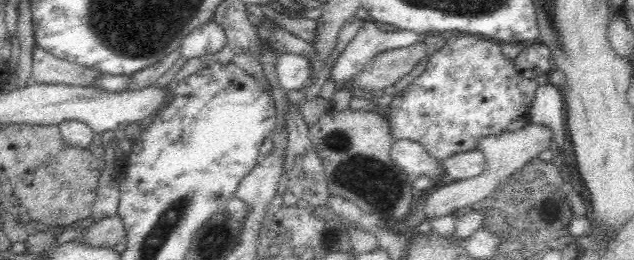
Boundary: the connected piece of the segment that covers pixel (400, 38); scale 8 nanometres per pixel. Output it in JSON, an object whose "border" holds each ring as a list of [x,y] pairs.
{"border":[[[369,19],[359,23],[357,35],[334,63],[329,78],[337,88],[349,84],[372,57],[387,50],[409,47],[420,39],[420,34],[409,30],[385,28]]]}

